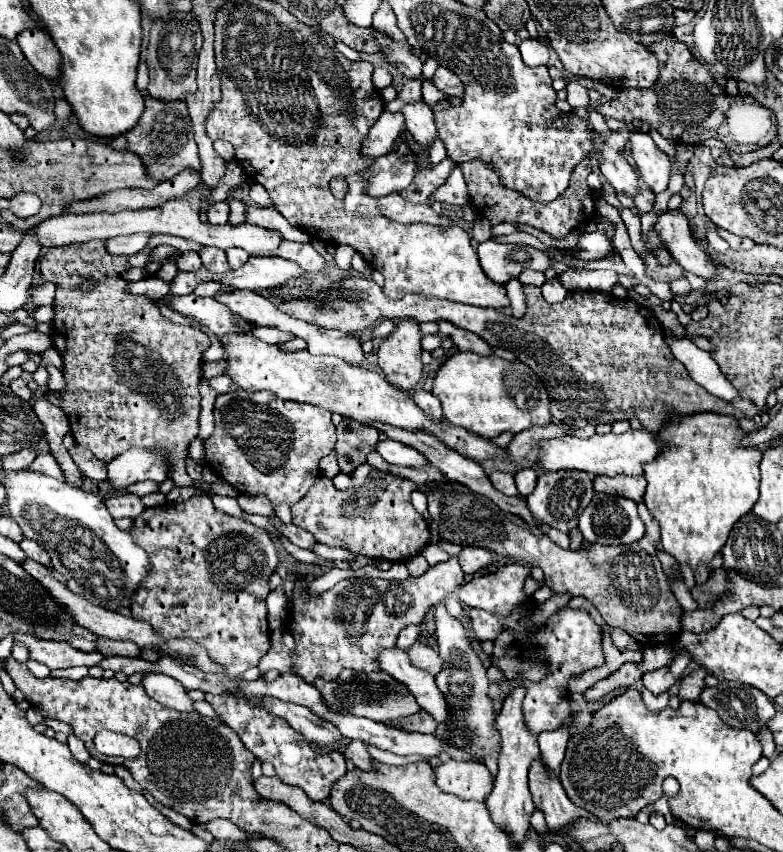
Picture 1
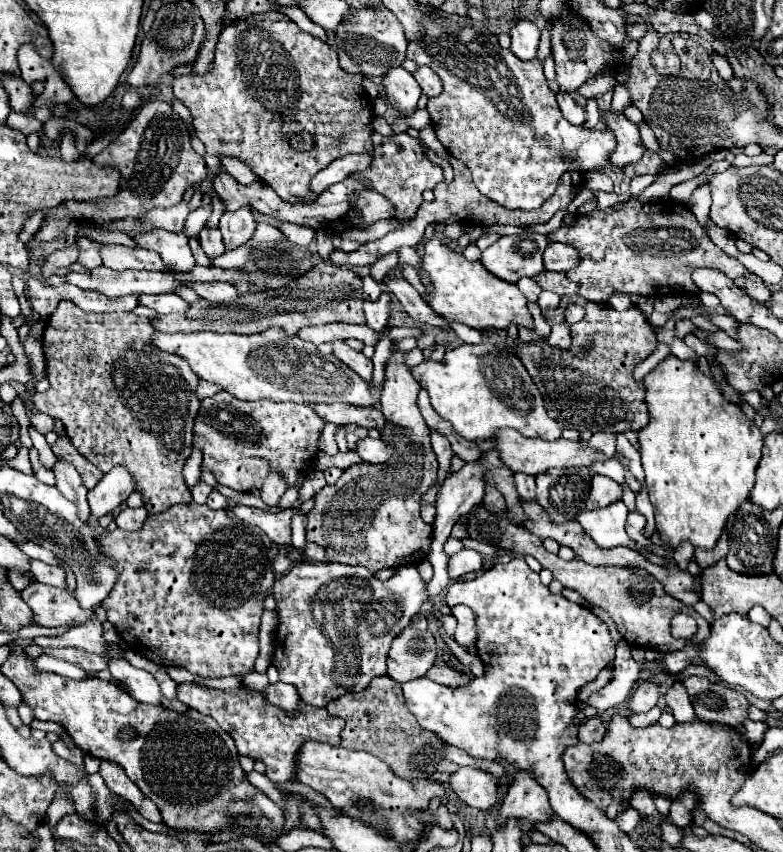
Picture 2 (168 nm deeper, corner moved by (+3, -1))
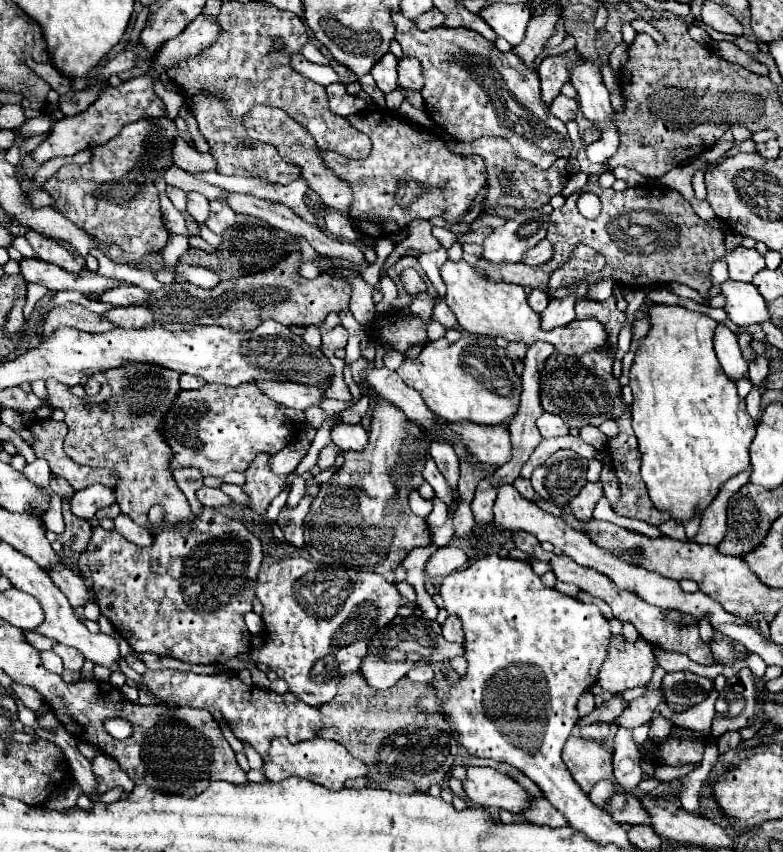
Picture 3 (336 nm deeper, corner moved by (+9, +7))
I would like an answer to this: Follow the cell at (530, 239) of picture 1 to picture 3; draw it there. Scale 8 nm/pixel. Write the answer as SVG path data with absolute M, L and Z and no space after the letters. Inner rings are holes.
M542 239L540 241L540 245L536 245L536 247L532 247L530 251L528 251L528 257L524 257L524 263L528 263L528 265L540 265L540 263L546 263L550 257L552 257L552 245L550 245L550 241L548 239Z

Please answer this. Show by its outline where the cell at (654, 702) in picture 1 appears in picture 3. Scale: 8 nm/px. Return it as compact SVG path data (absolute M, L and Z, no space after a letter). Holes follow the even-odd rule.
M618 727L614 737L614 777L622 791L638 793L638 785L642 781L640 769L640 753L638 745L632 739L632 729Z

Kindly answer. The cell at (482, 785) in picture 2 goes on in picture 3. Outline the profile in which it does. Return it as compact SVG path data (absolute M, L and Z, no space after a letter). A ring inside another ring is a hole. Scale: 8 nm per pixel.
M468 767L462 787L466 797L480 807L520 813L530 801L530 795L516 781L492 767Z

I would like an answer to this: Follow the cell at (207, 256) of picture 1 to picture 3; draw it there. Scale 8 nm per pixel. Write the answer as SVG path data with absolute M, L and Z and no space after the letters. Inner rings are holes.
M186 193L186 197L188 197L188 213L200 223L200 225L204 225L206 223L206 219L208 219L208 213L210 213L210 203L208 203L208 199L204 197L204 195L200 195L200 193Z

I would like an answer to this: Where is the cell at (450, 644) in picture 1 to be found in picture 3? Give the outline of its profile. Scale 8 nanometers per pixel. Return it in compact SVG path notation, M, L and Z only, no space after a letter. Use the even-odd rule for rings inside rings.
M420 663L408 673L408 677L412 681L418 681L418 683L430 683L434 679L434 671L432 671L432 667L428 663Z

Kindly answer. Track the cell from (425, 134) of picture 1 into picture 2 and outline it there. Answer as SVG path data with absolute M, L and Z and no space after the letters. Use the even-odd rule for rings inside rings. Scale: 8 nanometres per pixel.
M402 67L390 69L390 73L386 73L382 77L382 85L386 91L386 101L394 109L398 109L398 111L416 109L416 103L418 103L422 91L420 91L420 85L416 83L416 79L412 77L412 73L408 73Z

